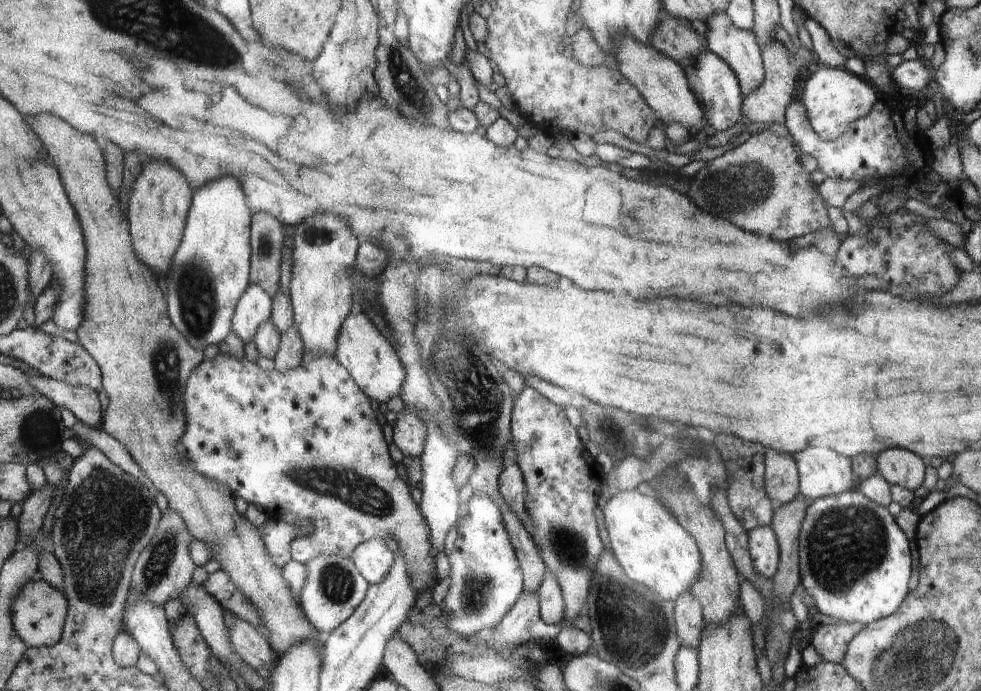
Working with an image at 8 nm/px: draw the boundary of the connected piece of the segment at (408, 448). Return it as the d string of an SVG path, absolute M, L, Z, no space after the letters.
M410 412L401 415L393 426L393 443L398 446L404 457L418 458L426 450L427 423Z

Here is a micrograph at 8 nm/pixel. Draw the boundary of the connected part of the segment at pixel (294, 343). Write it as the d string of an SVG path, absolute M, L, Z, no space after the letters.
M293 324L282 333L282 342L275 354L275 369L277 372L285 373L299 367L303 363L305 351L304 340L301 339L299 330Z

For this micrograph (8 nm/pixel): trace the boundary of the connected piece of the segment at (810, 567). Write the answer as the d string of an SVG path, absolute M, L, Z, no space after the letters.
M859 489L841 492L839 495L827 496L822 499L816 499L809 503L805 512L805 519L799 534L799 573L800 583L807 590L808 594L814 598L815 610L836 618L839 622L854 623L860 622L861 625L876 622L882 618L886 618L888 614L894 614L898 610L898 606L902 604L902 600L908 594L908 580L910 580L910 544L908 544L908 537L901 528L896 526L892 514L884 508L884 505L873 501L867 496L863 495Z

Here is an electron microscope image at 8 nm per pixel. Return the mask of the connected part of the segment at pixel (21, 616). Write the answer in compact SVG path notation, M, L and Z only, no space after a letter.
M45 578L30 581L13 602L13 619L19 635L29 647L53 647L62 639L69 617L69 598L64 590L53 587Z

